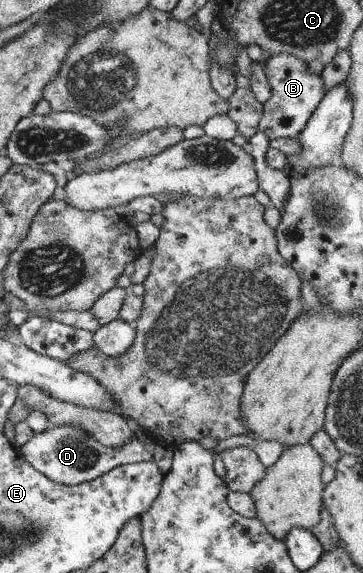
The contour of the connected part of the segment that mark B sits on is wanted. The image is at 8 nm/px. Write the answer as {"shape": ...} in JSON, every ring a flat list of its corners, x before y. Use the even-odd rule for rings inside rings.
{"shape":[[284,53,266,58,263,71,270,87,270,97,262,105,258,130,263,132,267,140,297,136,325,94,321,75,310,73,300,59]]}

